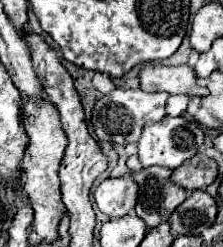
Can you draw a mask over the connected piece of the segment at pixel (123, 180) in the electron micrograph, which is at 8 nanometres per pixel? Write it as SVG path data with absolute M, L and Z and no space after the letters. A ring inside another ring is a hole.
M128 174L108 178L94 190L94 200L96 206L110 218L126 216L138 202L138 184Z

